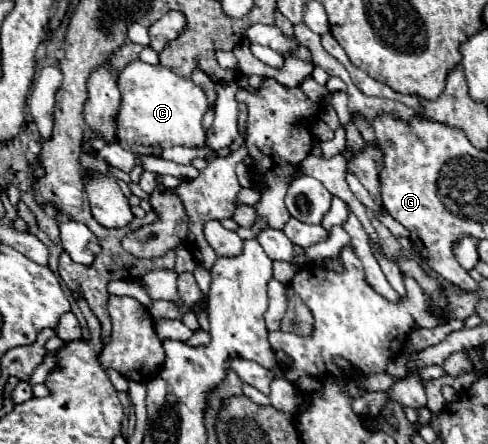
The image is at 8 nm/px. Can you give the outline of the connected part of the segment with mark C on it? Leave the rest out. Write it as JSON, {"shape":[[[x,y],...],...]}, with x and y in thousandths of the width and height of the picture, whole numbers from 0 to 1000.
{"shape":[[[275,140],[242,167],[242,198],[250,207],[250,230],[238,266],[238,306],[250,333],[328,351],[328,338],[348,329],[414,329],[414,261],[426,248],[426,221],[393,180],[365,171],[328,144],[307,149]]]}

